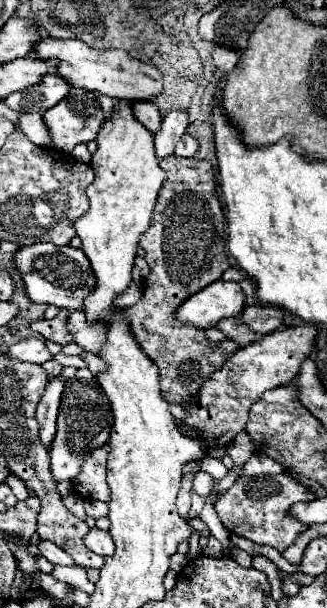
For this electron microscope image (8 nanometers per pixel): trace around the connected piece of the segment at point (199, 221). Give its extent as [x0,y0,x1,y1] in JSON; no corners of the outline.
[123,155,231,407]

